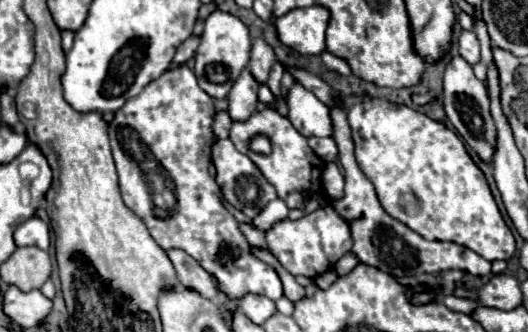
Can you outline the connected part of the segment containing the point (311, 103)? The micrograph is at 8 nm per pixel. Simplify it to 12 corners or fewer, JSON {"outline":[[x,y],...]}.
{"outline":[[294,84],[288,118],[304,136],[332,136],[330,108]]}

